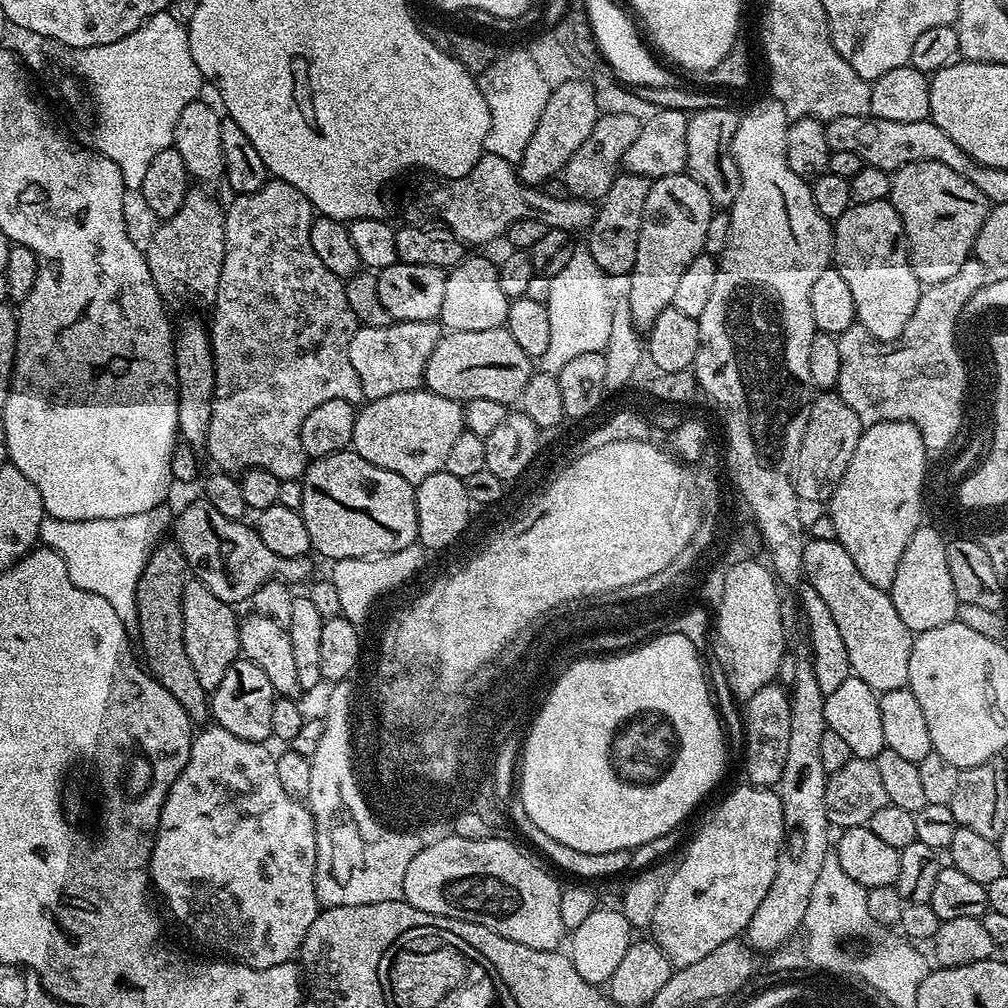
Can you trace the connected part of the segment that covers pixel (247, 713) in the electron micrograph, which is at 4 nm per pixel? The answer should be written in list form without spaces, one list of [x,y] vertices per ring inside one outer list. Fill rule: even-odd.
[[[237,658],[222,674],[218,686],[210,696],[210,716],[219,727],[225,728],[243,740],[263,743],[272,736],[274,706],[278,693],[270,682],[270,678],[253,660]]]

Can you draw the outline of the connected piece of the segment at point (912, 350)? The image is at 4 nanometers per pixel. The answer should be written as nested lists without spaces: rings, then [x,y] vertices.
[[[970,258],[964,263],[962,270],[958,270],[958,274],[953,274],[937,284],[929,284],[921,291],[918,306],[910,322],[906,322],[906,330],[902,330],[897,340],[875,340],[865,328],[859,326],[850,327],[840,333],[836,341],[840,365],[834,384],[846,406],[850,406],[854,414],[858,414],[861,425],[881,424],[884,420],[905,420],[915,424],[924,439],[924,447],[932,454],[950,447],[952,439],[961,435],[962,429],[957,425],[962,403],[961,388],[964,388],[964,381],[968,379],[970,372],[969,369],[960,372],[960,362],[952,352],[952,316],[956,316],[956,308],[960,308],[964,300],[967,300],[967,295],[971,295],[976,287],[988,283],[989,280],[989,267],[980,260]]]

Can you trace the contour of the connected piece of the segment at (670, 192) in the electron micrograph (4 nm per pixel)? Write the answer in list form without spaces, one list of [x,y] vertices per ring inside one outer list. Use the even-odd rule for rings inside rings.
[[[687,174],[653,179],[649,183],[646,203],[642,206],[642,226],[638,230],[638,254],[626,280],[626,303],[637,332],[649,333],[660,312],[672,307],[674,290],[682,274],[686,274],[686,266],[705,251],[712,213],[714,207],[706,190]]]

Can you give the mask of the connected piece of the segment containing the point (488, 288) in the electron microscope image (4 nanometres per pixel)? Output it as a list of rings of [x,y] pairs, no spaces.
[[[471,256],[465,257],[447,273],[439,321],[449,331],[496,329],[506,323],[510,299],[500,290],[497,265],[482,256]]]

